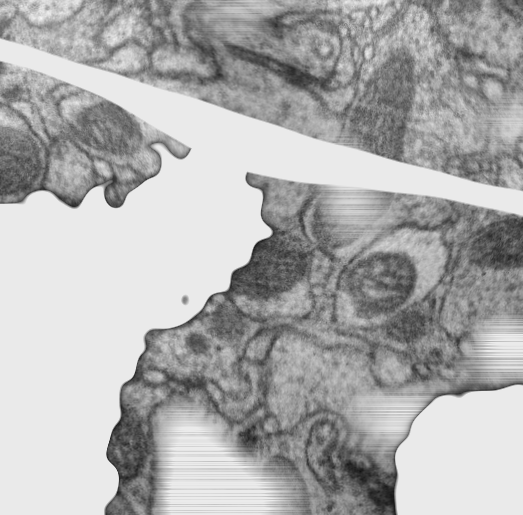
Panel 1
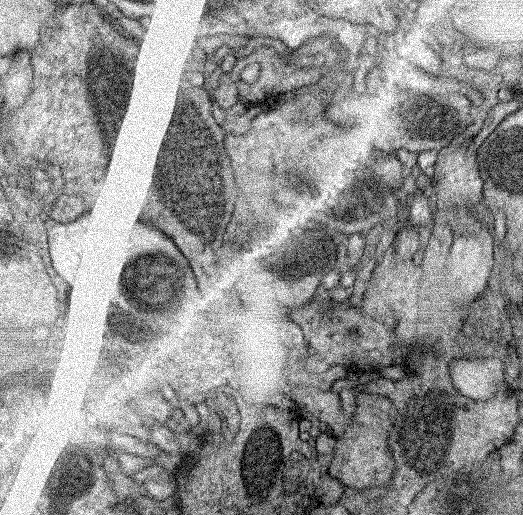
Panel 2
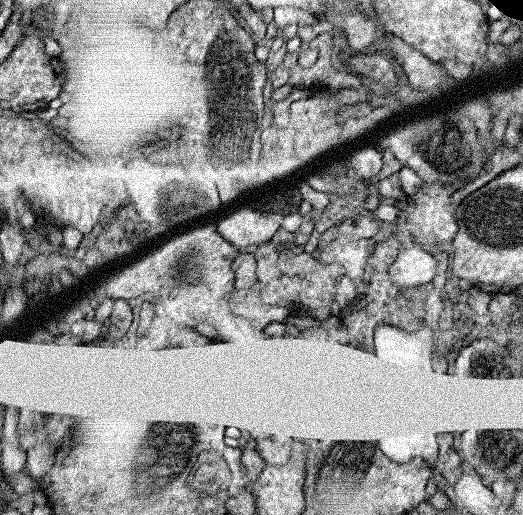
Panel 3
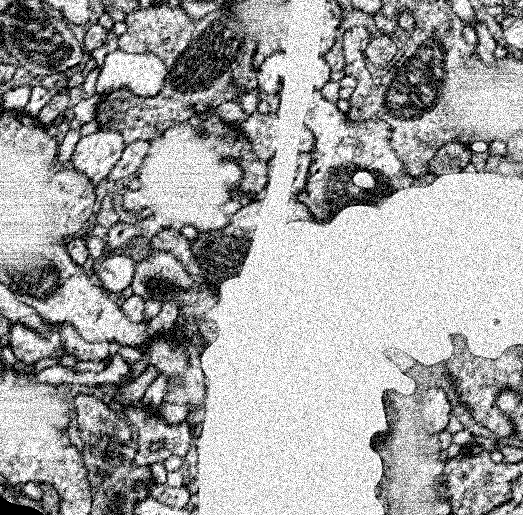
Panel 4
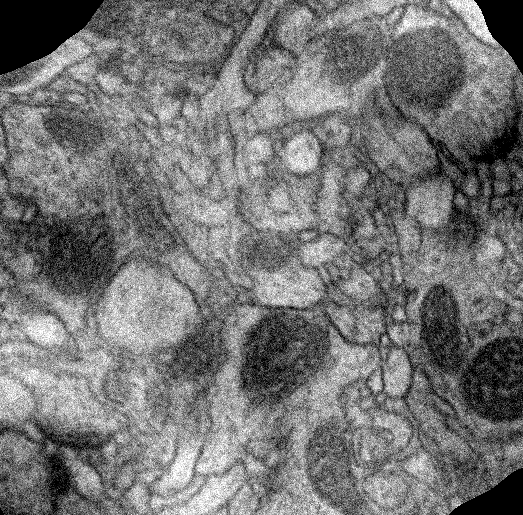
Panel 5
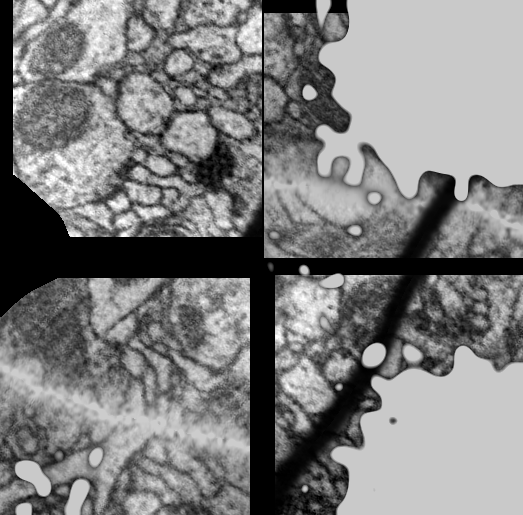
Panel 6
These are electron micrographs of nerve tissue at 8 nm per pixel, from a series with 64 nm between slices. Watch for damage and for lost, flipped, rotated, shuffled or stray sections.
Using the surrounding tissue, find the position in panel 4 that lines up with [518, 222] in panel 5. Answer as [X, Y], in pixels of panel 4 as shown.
[79, 65]

